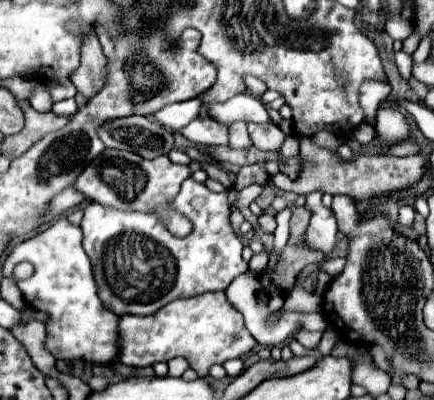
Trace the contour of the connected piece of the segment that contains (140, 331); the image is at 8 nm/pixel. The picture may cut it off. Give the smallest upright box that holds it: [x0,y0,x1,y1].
[120,292,256,378]

